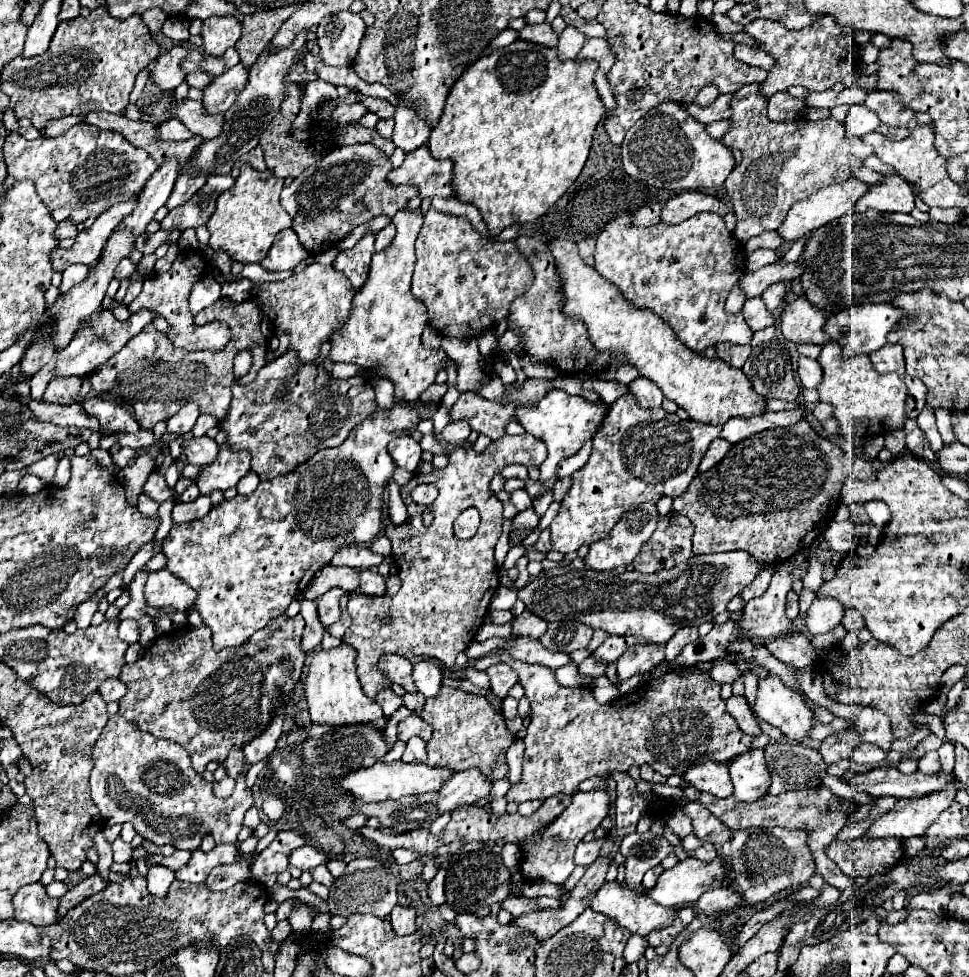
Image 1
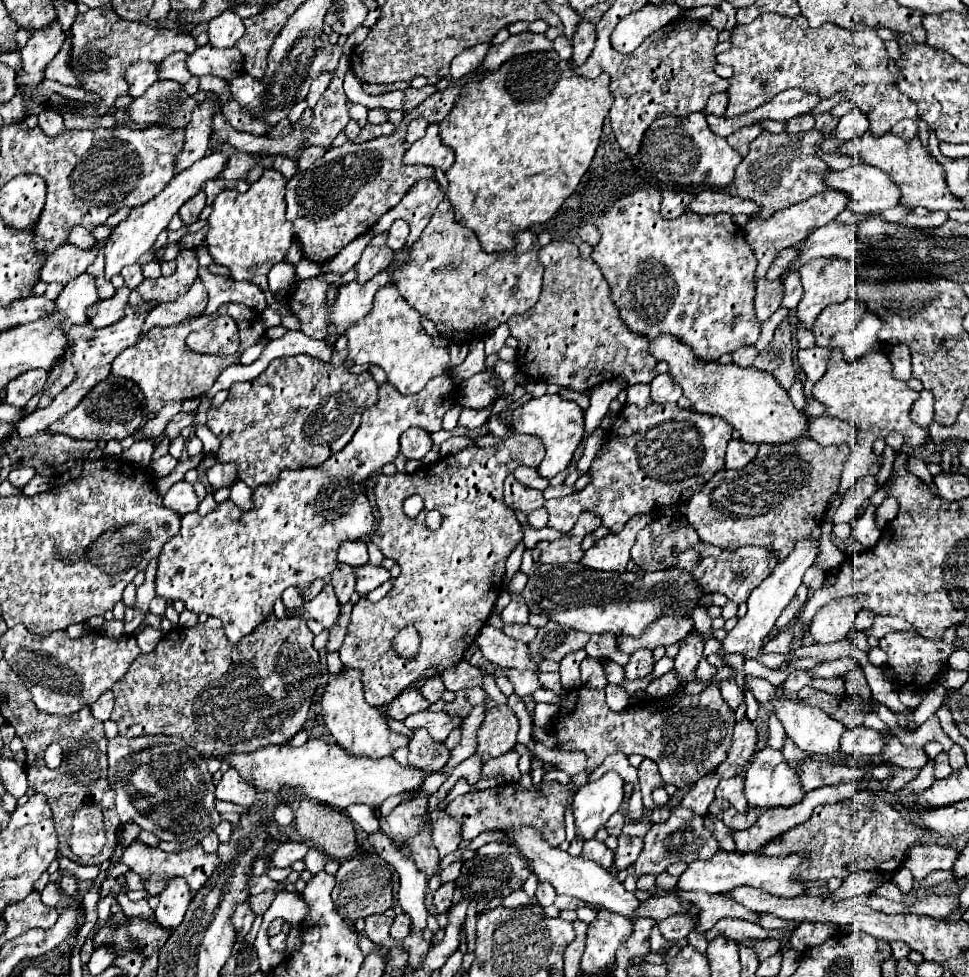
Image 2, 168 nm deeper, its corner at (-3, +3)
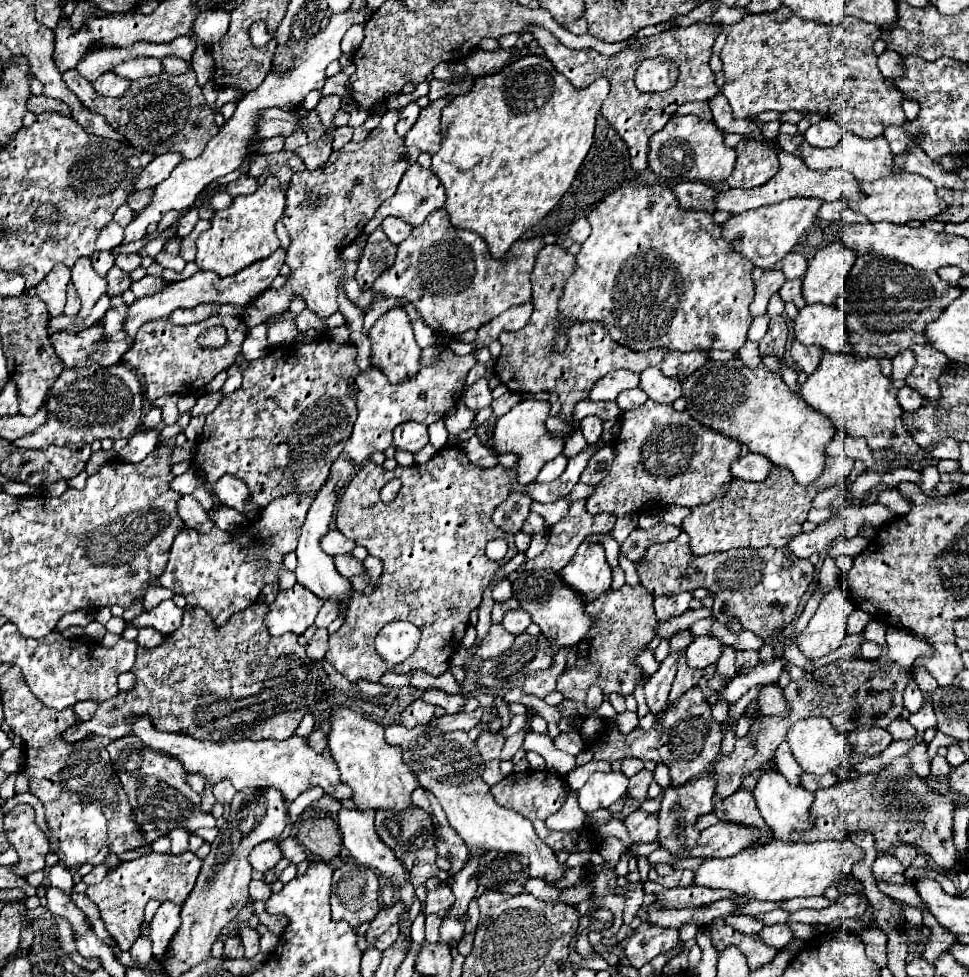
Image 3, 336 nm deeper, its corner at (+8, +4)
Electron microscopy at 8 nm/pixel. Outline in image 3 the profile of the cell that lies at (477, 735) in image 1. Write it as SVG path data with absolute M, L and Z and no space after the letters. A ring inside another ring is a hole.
M482 732L480 738L476 740L476 744L478 744L478 750L484 760L498 760L500 750L504 746L504 738L494 732Z

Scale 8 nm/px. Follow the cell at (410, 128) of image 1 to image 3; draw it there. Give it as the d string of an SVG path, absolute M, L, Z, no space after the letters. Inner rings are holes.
M408 104L406 108L402 108L400 110L400 120L398 120L398 124L396 124L396 134L398 136L406 136L406 132L414 126L414 122L418 120L418 114L420 114L420 106L418 104Z

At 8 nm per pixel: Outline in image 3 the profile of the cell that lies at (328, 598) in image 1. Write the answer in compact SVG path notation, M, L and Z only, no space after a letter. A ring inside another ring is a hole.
M298 582L290 590L280 590L264 620L270 636L282 636L286 632L304 634L304 630L314 624L322 604L316 594Z

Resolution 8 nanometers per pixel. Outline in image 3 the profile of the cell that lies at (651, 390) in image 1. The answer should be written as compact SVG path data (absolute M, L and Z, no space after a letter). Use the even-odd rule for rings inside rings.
M632 388L632 390L624 390L616 398L616 404L620 406L620 412L628 412L628 410L640 408L646 400L648 400L648 396L646 396L646 392L642 392L642 388Z

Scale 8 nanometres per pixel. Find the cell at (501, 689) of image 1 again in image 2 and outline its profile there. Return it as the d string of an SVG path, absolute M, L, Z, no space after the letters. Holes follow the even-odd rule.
M505 669L507 679L513 683L515 687L515 695L525 697L531 695L535 689L539 689L539 681L537 681L537 673L535 671L519 671L519 669Z

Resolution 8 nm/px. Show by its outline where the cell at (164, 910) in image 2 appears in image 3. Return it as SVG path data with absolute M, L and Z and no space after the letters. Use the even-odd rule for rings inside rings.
M164 902L150 924L150 938L154 942L154 956L158 960L164 956L164 952L168 952L168 942L172 942L176 928L180 928L180 906Z

